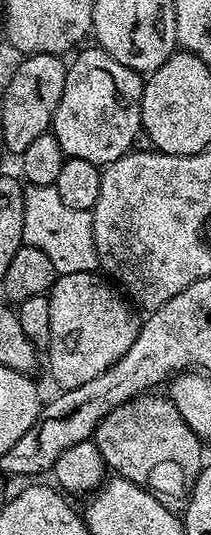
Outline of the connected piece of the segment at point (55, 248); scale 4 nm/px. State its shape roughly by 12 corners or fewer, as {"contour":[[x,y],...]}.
{"contour":[[24,186],[24,244],[56,276],[99,267],[89,211]]}

